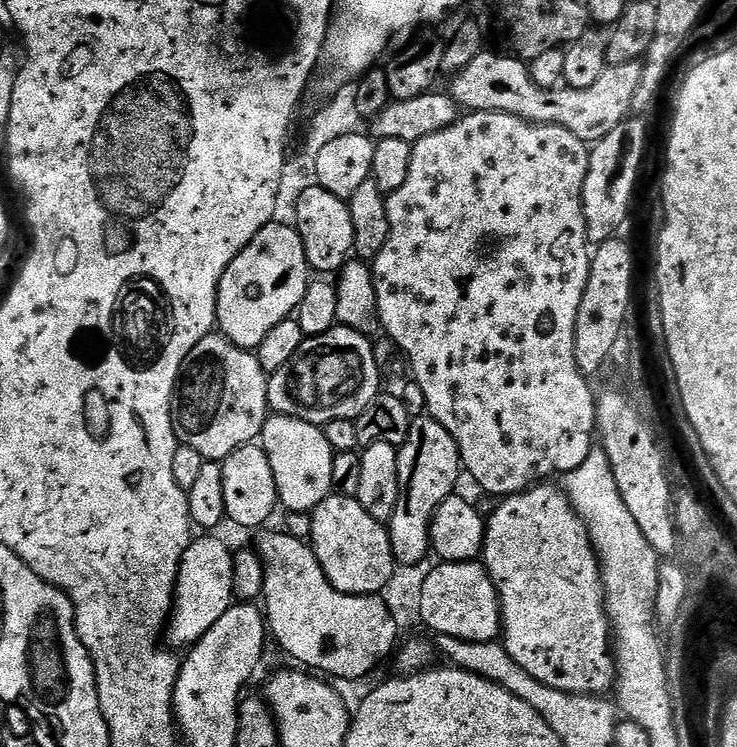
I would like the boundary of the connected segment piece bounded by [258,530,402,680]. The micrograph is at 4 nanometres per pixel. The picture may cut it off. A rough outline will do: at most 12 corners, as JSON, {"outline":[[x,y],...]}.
{"outline":[[311,543],[258,553],[273,636],[325,677],[360,680],[397,647],[376,594],[326,578]]}

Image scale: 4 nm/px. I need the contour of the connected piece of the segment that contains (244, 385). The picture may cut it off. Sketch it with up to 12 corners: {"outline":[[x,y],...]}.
{"outline":[[202,338],[174,397],[177,441],[223,462],[270,415],[255,351]]}

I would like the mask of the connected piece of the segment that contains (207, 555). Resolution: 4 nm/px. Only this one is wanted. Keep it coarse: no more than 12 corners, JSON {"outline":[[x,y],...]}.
{"outline":[[193,539],[166,640],[191,646],[234,603],[233,549]]}

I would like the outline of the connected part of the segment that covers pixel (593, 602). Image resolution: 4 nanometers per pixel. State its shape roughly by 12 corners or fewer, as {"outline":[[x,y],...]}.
{"outline":[[567,495],[501,499],[482,563],[526,674],[611,693],[596,550]]}

